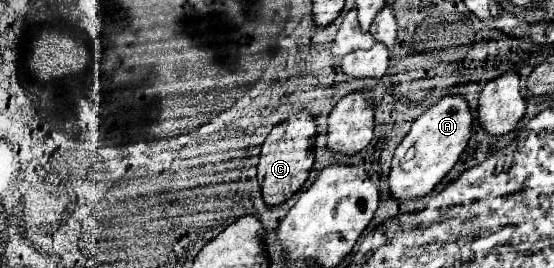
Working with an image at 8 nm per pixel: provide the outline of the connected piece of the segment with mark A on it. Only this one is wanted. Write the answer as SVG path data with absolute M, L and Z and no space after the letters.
M446 95L424 115L420 115L410 133L398 145L390 163L390 197L396 201L428 195L460 159L472 133L472 113L462 95Z

